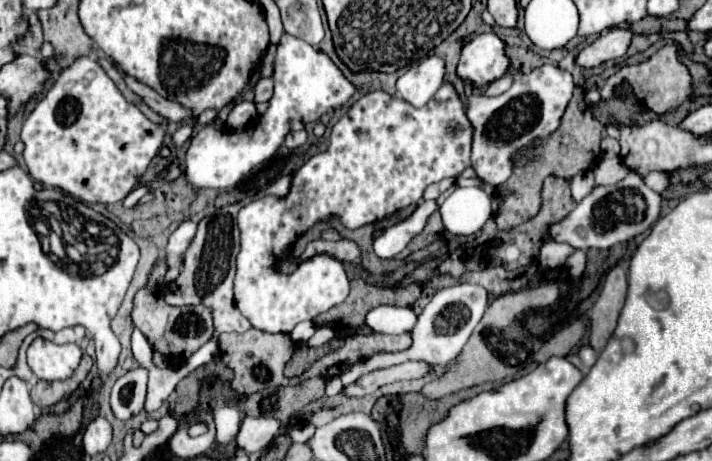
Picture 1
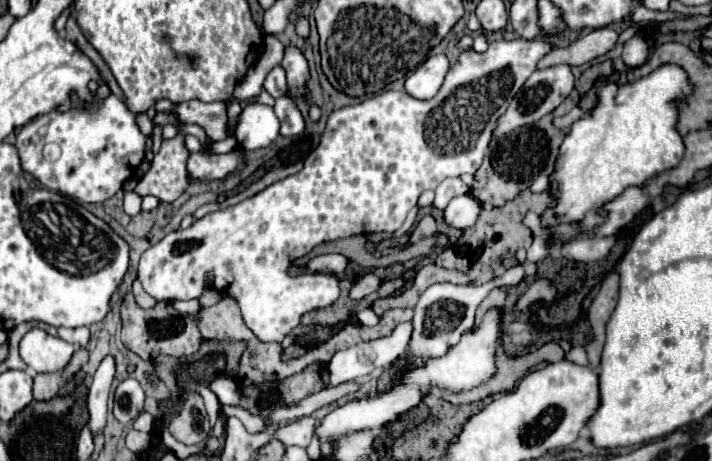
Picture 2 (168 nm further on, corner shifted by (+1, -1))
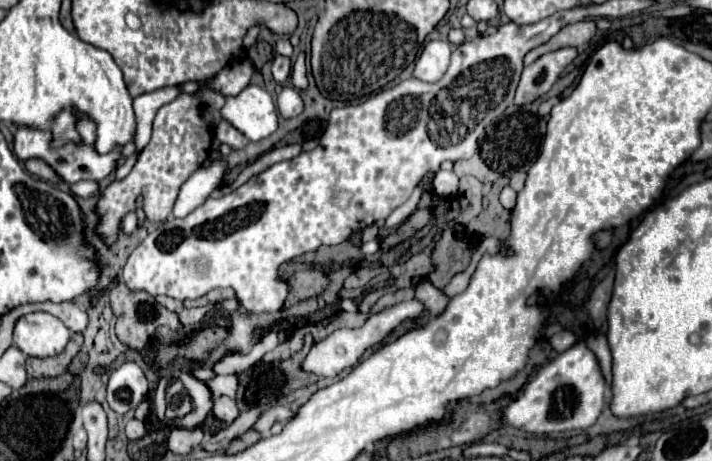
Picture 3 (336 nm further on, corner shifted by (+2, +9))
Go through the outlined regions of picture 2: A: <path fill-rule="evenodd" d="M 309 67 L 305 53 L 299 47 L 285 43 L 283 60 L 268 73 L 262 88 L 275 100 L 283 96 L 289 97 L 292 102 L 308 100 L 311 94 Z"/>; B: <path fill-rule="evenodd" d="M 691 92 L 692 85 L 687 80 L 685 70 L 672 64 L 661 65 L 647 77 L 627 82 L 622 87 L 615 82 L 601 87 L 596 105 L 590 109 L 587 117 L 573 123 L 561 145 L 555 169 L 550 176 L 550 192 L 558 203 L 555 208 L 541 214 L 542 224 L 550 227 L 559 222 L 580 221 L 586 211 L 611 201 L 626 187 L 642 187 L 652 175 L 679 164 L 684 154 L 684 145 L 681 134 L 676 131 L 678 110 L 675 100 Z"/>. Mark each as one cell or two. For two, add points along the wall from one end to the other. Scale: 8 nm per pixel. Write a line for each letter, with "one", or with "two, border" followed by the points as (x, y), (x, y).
A: two, border (280, 65), (285, 74), (286, 95)
B: one

